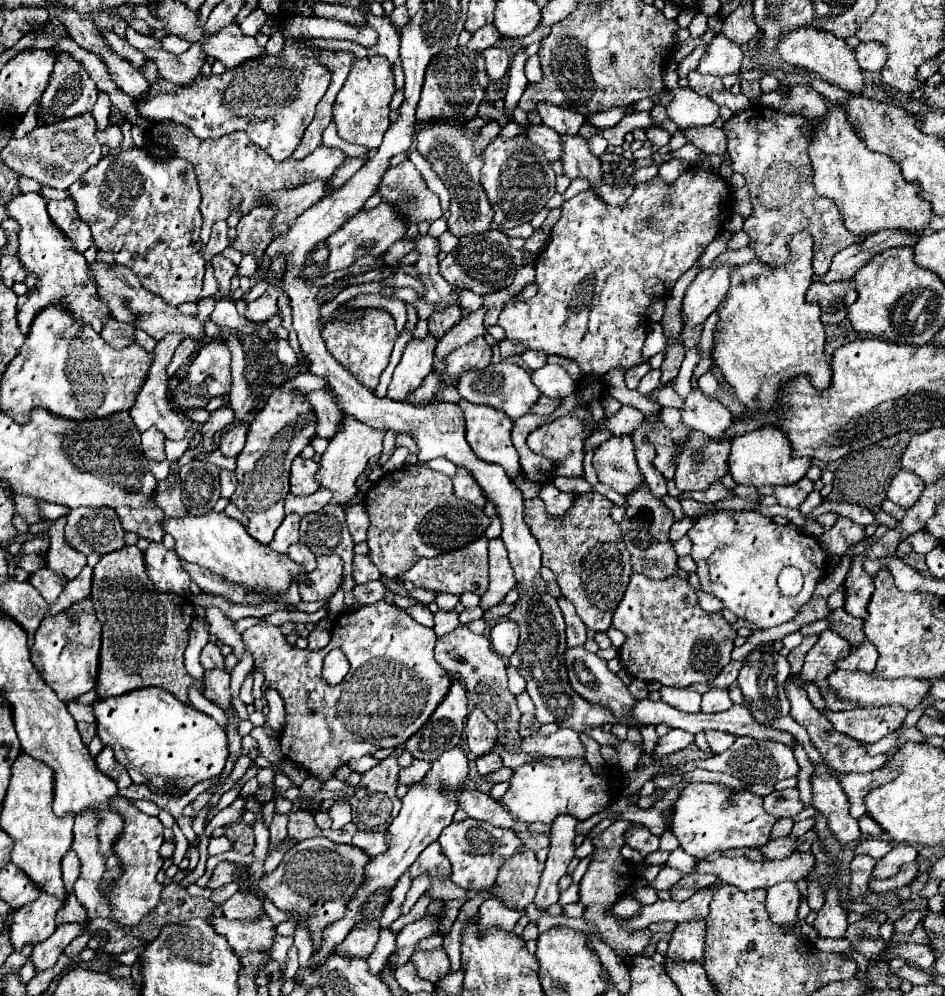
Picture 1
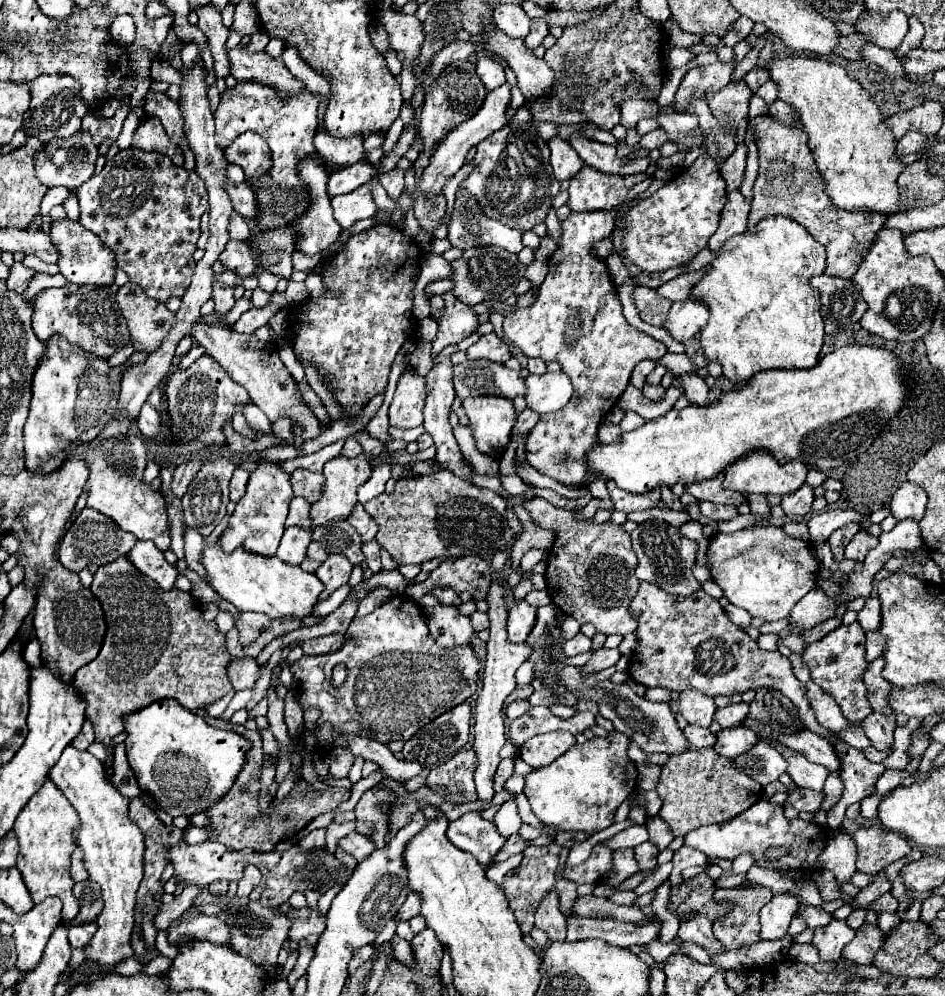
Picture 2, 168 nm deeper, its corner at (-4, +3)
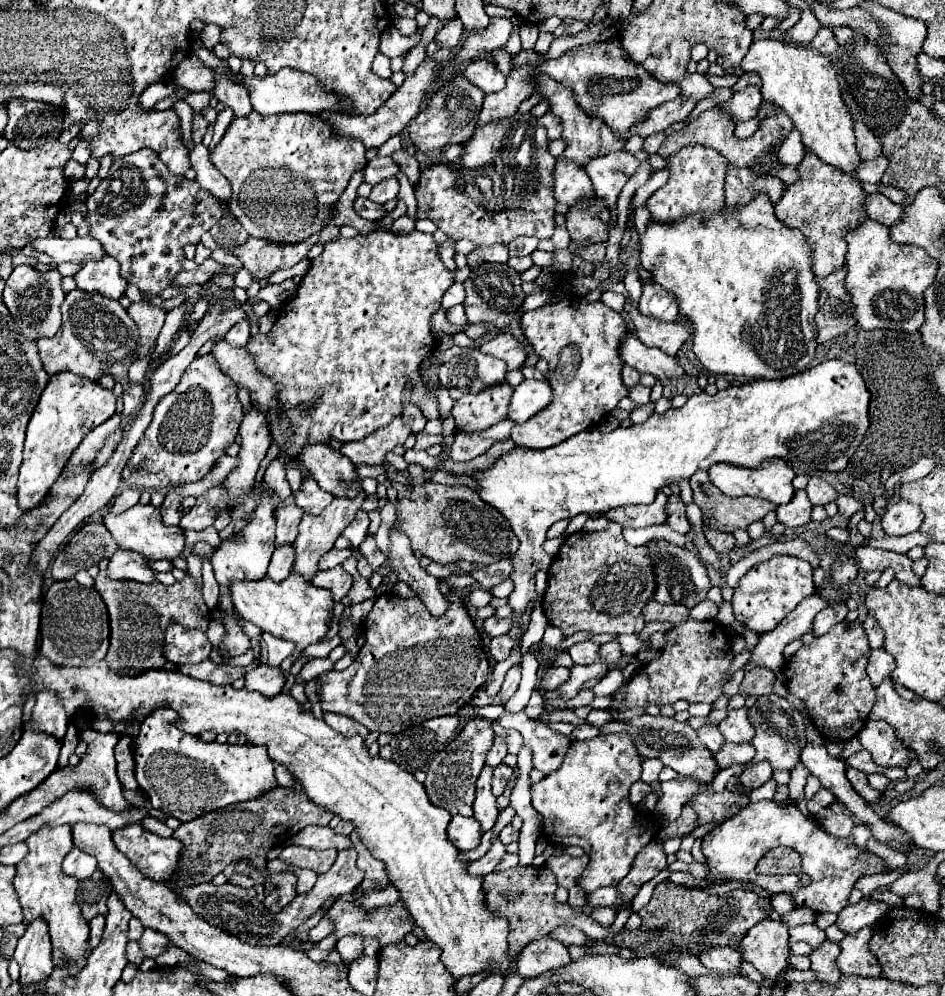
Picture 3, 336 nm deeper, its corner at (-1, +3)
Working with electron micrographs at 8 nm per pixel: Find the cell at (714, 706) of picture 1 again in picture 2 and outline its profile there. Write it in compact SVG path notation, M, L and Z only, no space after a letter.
M737 702L737 704L717 708L713 720L719 722L721 728L733 728L733 726L739 726L743 722L747 712L749 712L749 704L747 702Z

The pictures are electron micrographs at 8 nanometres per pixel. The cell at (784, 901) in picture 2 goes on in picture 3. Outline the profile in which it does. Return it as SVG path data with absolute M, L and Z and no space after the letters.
M780 920L758 922L740 942L742 960L750 962L764 978L774 980L788 966L788 928Z

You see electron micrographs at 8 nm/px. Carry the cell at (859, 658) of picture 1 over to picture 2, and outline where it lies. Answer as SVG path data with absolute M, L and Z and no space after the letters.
M879 656L875 658L875 662L871 662L867 666L867 670L863 672L863 682L867 686L867 698L873 706L873 710L883 712L883 714L891 714L891 706L889 706L889 692L891 692L891 684L881 676L881 670L885 666L885 660Z

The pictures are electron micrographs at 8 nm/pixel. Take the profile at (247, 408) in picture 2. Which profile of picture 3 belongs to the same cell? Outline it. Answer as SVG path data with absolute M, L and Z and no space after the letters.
M272 460L266 474L264 474L264 484L266 488L270 488L274 492L274 496L284 502L292 492L290 492L290 486L288 486L288 480L286 480L286 470L284 470L284 464L280 460Z

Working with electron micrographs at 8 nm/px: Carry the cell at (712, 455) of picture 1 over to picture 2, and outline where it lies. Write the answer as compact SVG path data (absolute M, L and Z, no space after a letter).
M719 474L719 478L711 478L711 480L703 480L703 482L693 482L691 486L685 486L685 492L693 494L699 500L711 500L715 504L739 506L745 496L735 492L735 490L723 490L721 484L723 484L723 474Z

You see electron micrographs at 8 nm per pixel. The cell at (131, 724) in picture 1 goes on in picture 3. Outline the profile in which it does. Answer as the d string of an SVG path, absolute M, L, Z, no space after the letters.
M160 708L142 722L140 734L132 738L136 742L136 780L152 808L162 810L166 816L174 816L180 822L188 822L236 802L260 798L278 786L274 778L274 762L268 758L266 746L202 742L176 728L172 724L174 720L174 710Z

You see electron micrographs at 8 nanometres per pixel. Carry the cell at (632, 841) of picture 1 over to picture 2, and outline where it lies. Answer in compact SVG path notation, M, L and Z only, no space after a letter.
M649 840L635 846L635 858L639 862L639 870L653 870L657 866L657 854L659 854L659 848Z

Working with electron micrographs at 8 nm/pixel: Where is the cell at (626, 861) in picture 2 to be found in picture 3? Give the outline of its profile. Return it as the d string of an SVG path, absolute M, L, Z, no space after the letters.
M628 732L620 734L600 734L592 740L576 740L572 742L562 766L542 778L540 782L532 784L532 806L544 820L544 836L552 844L560 846L580 846L590 856L590 863L578 878L578 886L584 888L586 894L602 888L602 886L616 886L630 870L636 854L656 838L660 830L660 822L654 822L652 816L648 820L644 814L630 804L628 794L630 786L640 780L642 772L642 756L636 750L636 744Z

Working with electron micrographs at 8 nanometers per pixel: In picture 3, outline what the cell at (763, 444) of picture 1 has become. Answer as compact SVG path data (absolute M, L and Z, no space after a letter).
M772 458L766 460L758 468L744 468L744 466L712 466L710 472L710 480L726 494L732 498L740 498L740 496L754 496L754 498L762 498L762 500L770 500L774 504L788 504L794 496L794 488L792 488L792 480L794 480L794 472L790 472L790 466L780 458Z

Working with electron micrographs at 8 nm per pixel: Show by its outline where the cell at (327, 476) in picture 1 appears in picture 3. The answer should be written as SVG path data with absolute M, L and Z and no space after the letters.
M362 492L358 498L334 498L332 504L320 514L320 516L312 516L312 514L304 514L298 526L298 538L294 542L294 552L296 552L296 560L292 564L292 572L302 574L304 580L312 580L312 576L318 572L318 560L322 554L326 554L328 550L332 550L336 538L342 534L342 530L348 526L348 522L352 522L352 518L356 516L356 512L360 510L362 502L364 502L366 494Z

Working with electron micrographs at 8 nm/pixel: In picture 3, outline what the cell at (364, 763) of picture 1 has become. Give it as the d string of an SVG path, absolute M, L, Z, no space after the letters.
M324 712L324 722L328 726L332 726L334 730L338 730L340 734L344 734L344 736L354 736L354 734L360 734L362 738L368 736L368 728L360 726L360 722L348 718L346 714L328 714L328 712Z

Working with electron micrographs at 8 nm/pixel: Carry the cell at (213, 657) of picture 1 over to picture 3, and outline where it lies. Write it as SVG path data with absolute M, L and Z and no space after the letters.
M260 664L256 670L248 672L244 678L246 678L248 690L256 690L256 692L268 696L268 698L280 694L282 688L284 688L284 682L286 682L282 670L272 668L268 664Z

